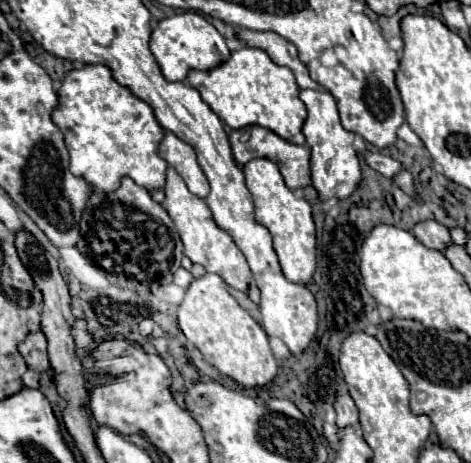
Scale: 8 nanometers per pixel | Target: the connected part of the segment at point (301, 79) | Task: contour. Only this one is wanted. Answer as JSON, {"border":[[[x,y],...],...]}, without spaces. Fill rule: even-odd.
{"border":[[[240,30],[238,36],[242,40],[246,40],[250,46],[256,46],[256,48],[264,48],[270,58],[280,64],[280,66],[288,66],[294,76],[296,76],[296,82],[298,86],[304,90],[304,88],[312,88],[312,90],[320,90],[320,84],[316,84],[310,74],[308,74],[308,68],[298,60],[298,52],[296,48],[286,42],[284,38],[280,38],[278,34],[272,34],[272,32],[252,32],[252,30]]]}

